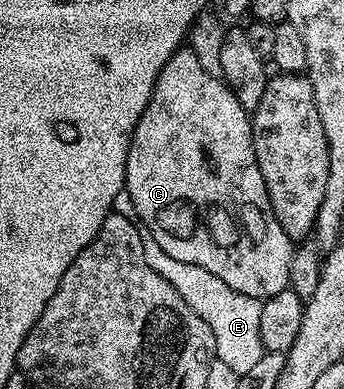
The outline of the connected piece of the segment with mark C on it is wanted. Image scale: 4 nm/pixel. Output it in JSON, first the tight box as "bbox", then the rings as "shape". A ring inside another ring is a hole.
{"bbox":[125,48,293,300],"shape":[[[180,48],[164,64],[157,76],[149,104],[145,112],[141,112],[141,120],[137,120],[137,128],[131,133],[129,156],[125,164],[125,188],[129,192],[129,200],[133,200],[134,217],[142,226],[149,228],[149,232],[153,232],[153,240],[157,240],[157,244],[161,244],[161,248],[165,248],[165,252],[169,252],[173,260],[181,260],[185,264],[197,264],[197,268],[205,268],[205,272],[213,272],[213,276],[225,280],[229,288],[260,300],[272,298],[277,296],[277,292],[288,289],[293,239],[285,232],[285,228],[281,228],[281,224],[277,224],[277,216],[273,216],[273,208],[269,204],[269,192],[265,188],[261,168],[257,168],[257,160],[253,152],[249,112],[241,108],[237,96],[229,89],[222,77],[205,72],[205,68],[201,68],[197,56],[190,48]]]}

